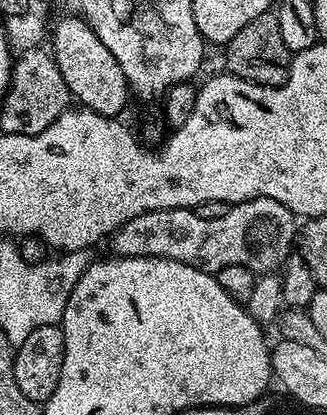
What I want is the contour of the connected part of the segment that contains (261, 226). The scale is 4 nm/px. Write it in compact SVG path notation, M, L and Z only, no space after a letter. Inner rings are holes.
M256 197L250 201L238 201L230 204L223 219L199 219L193 209L156 209L150 213L141 213L126 225L121 225L112 234L112 252L119 257L162 257L172 261L182 261L205 273L217 274L223 267L247 267L258 275L280 270L289 254L294 252L299 237L299 221L283 203L275 203L270 197Z

